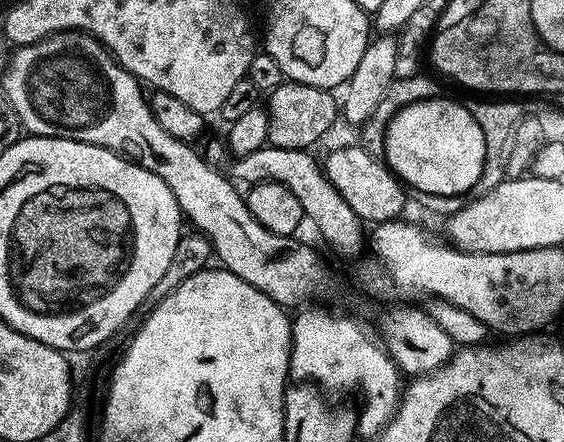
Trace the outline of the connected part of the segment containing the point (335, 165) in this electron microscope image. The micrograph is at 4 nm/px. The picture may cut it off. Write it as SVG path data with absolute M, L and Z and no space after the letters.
M361 146L350 148L331 148L326 152L324 171L328 182L340 192L340 198L356 210L359 220L367 225L383 224L399 219L408 204L408 196L397 176L379 157L370 156Z

